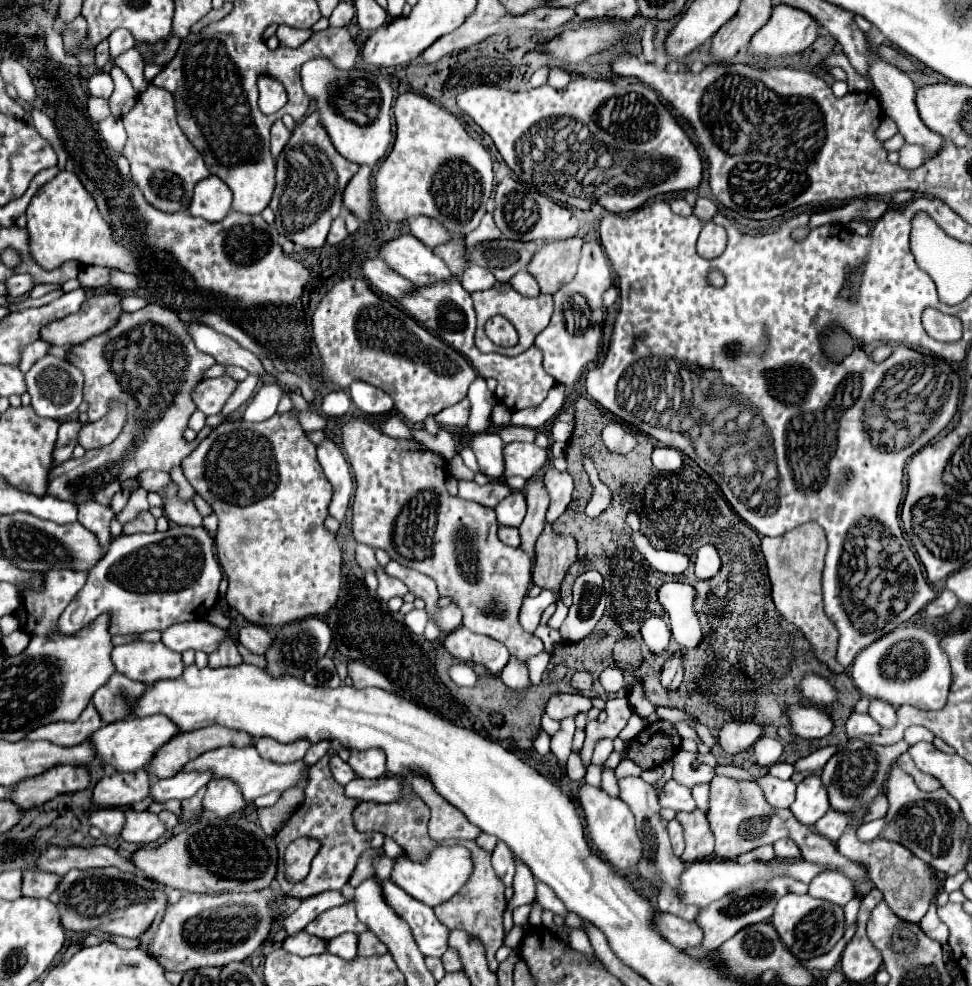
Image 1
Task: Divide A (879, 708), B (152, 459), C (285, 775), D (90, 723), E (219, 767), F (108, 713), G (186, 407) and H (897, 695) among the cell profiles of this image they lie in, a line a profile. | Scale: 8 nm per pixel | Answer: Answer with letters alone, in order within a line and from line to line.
A
B G
C E
D
F
H

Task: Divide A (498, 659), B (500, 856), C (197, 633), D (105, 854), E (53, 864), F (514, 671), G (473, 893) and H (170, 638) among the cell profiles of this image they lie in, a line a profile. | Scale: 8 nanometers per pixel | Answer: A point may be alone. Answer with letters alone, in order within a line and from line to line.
A
B
C H
D E
F
G

